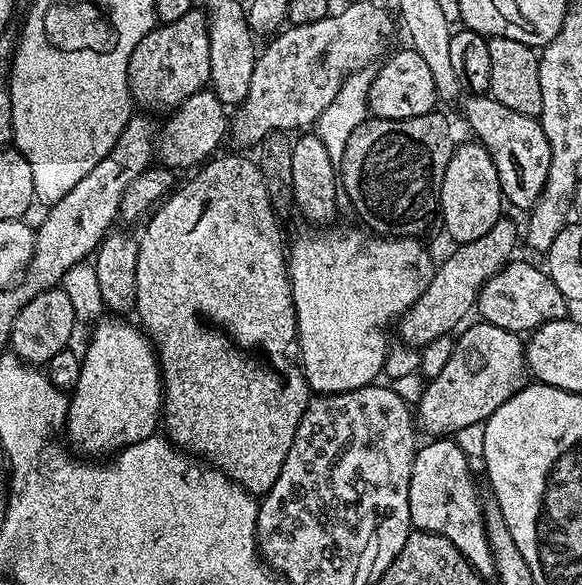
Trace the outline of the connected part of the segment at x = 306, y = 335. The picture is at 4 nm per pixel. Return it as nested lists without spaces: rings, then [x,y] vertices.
[[[342,226],[339,230],[327,229],[323,232],[318,228],[310,228],[307,234],[298,234],[294,238],[294,243],[288,246],[288,273],[290,275],[290,288],[292,290],[292,300],[294,301],[294,311],[296,312],[296,324],[298,325],[298,345],[296,347],[296,357],[306,374],[306,382],[315,395],[339,394],[340,392],[352,392],[356,388],[375,385],[379,381],[378,373],[382,370],[382,365],[386,362],[386,329],[395,320],[401,319],[406,313],[406,309],[420,296],[424,296],[424,288],[428,288],[432,267],[436,258],[433,258],[418,238],[387,238],[385,236],[367,236],[361,229],[349,230]]]

